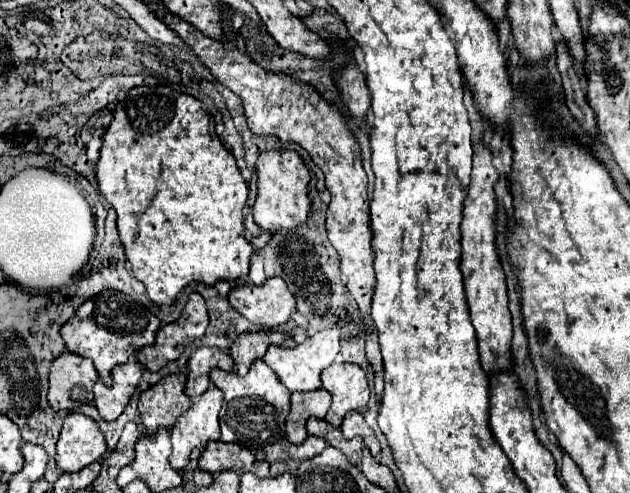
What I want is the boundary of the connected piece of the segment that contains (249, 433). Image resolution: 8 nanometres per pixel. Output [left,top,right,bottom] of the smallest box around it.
[210,358,290,452]

